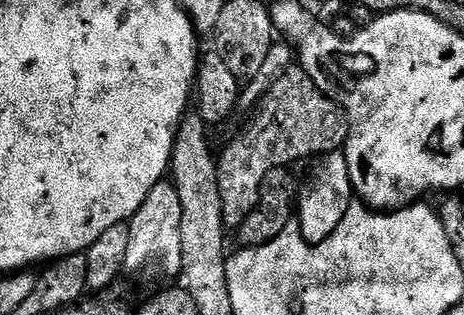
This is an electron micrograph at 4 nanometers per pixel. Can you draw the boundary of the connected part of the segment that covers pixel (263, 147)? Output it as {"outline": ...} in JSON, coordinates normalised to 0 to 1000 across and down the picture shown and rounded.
{"outline":[[[644,210],[623,213],[595,248],[547,362],[552,368],[528,397],[526,419],[485,460],[483,483],[472,483],[466,511],[470,613],[478,613],[478,689],[491,727],[515,727],[522,702],[539,689],[556,651],[565,562],[573,562],[582,537],[621,530],[644,505],[670,508],[711,479],[735,476],[741,460],[733,343],[718,314],[707,314],[688,289]]]}

